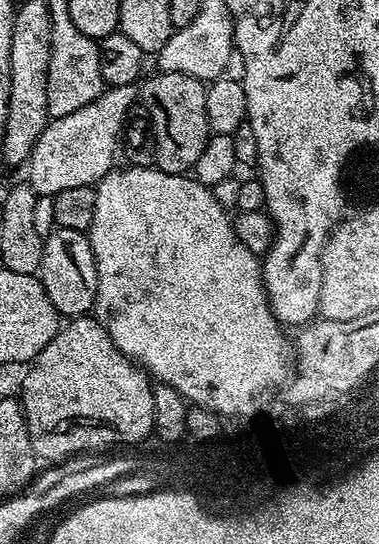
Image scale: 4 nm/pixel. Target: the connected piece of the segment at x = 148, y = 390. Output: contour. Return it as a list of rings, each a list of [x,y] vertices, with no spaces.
[[[74,317],[69,320],[70,323],[63,326],[57,333],[56,337],[52,337],[52,341],[48,341],[48,345],[44,345],[44,349],[32,360],[25,368],[26,376],[22,379],[22,395],[20,394],[20,402],[22,404],[22,412],[26,418],[28,425],[28,433],[32,441],[32,449],[39,460],[61,461],[79,454],[82,449],[88,448],[91,444],[102,445],[102,443],[138,443],[141,439],[151,438],[154,428],[154,386],[149,375],[143,368],[139,367],[133,359],[130,359],[124,353],[120,353],[120,349],[116,347],[109,335],[97,318],[94,317]]]

